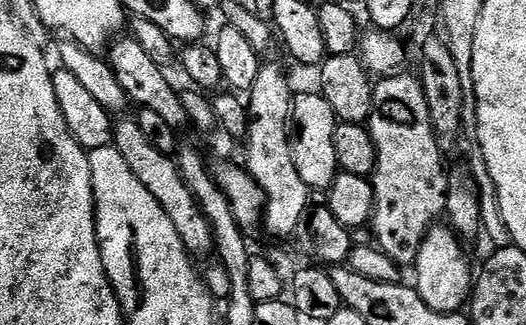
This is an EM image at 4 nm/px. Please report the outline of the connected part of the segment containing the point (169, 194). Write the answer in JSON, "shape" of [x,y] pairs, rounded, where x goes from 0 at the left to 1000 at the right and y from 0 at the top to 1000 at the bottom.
{"shape":[[[241,363],[221,366],[215,382],[217,455],[230,474],[230,486],[238,486],[245,523],[253,523],[253,535],[260,535],[268,572],[276,572],[276,585],[283,585],[283,597],[291,597],[291,609],[298,609],[298,622],[306,622],[306,646],[314,646],[314,658],[321,658],[321,674],[327,677],[337,720],[344,720],[344,745],[354,757],[357,778],[371,794],[394,785],[399,791],[409,757],[405,708],[397,695],[390,658],[382,658],[382,634],[371,618],[371,600],[359,585],[359,572],[352,572],[340,532],[338,502],[327,483],[306,474],[306,462],[298,462],[298,449],[289,449],[278,431],[276,412],[268,412],[268,388],[262,375],[255,366],[234,366]]]}

